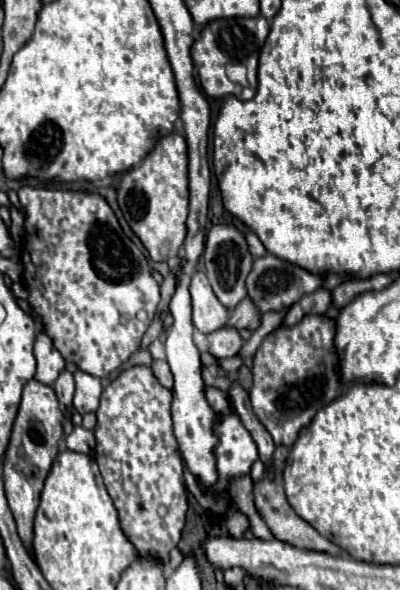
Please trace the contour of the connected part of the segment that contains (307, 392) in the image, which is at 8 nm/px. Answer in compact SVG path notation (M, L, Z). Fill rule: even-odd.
M307 315L295 327L275 329L263 339L253 359L253 387L249 391L249 399L251 399L253 413L261 423L275 423L277 417L283 417L285 447L291 447L299 437L299 431L313 421L315 413L319 411L319 399L321 399L321 407L325 407L341 393L339 375L335 367L337 367L337 355L333 347L333 321L325 319L323 315Z

